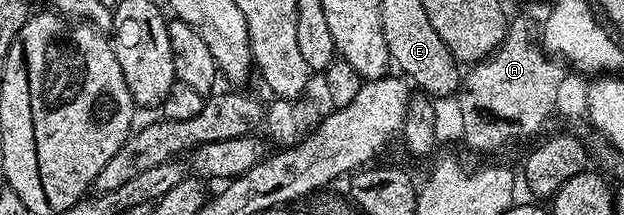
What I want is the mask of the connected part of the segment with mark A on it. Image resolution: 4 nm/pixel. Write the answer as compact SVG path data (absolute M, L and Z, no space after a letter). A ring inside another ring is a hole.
M513 21L508 28L508 35L502 44L481 62L475 63L472 70L463 75L458 91L460 98L460 126L464 129L464 142L476 150L492 150L511 138L520 138L523 134L532 134L556 109L558 86L566 75L566 70L559 66L555 57L549 56L538 45L537 39L522 23Z

